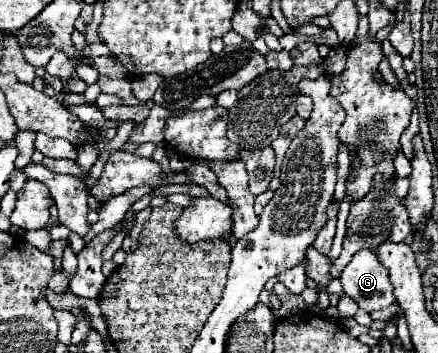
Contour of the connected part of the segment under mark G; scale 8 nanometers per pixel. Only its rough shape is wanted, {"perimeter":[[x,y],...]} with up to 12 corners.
{"perimeter":[[357,251],[339,279],[367,313],[395,301],[389,271]]}

